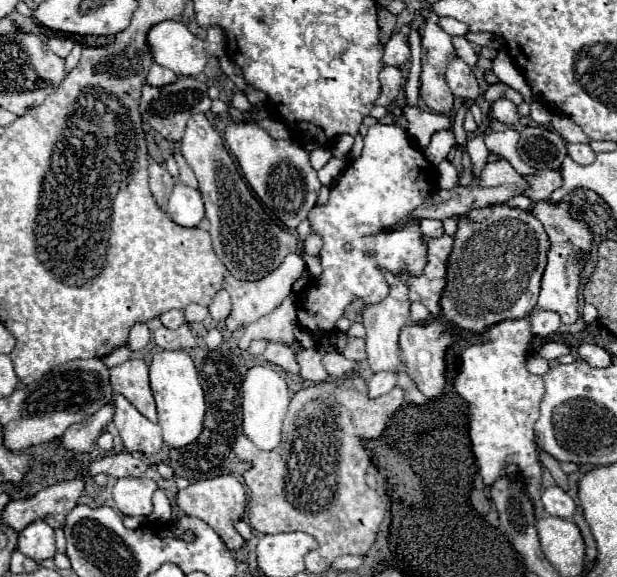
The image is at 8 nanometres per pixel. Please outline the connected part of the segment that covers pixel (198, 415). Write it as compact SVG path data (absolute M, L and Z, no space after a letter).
M184 350L156 352L150 360L150 388L158 406L158 424L164 432L164 442L170 448L182 448L194 442L202 432L206 402L190 354Z

